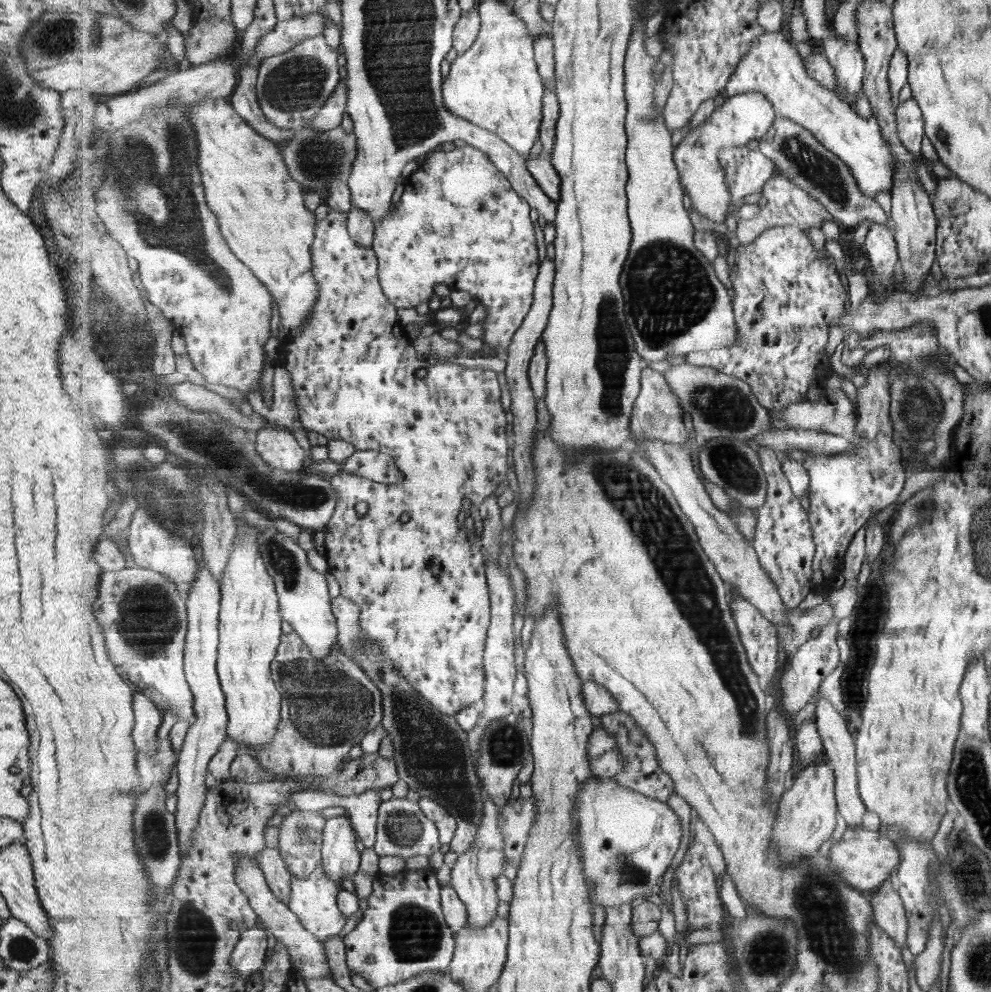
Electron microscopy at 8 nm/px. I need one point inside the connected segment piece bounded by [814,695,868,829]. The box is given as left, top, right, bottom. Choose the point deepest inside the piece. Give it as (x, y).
(840, 746)

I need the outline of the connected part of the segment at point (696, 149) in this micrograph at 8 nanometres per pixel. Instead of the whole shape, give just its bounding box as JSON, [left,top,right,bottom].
[674,94,777,222]

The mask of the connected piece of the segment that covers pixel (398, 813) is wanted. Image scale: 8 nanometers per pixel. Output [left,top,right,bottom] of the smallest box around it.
[374,798,441,856]

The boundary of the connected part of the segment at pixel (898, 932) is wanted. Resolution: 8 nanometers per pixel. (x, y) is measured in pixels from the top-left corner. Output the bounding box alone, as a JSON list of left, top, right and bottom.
[871,879,908,947]

